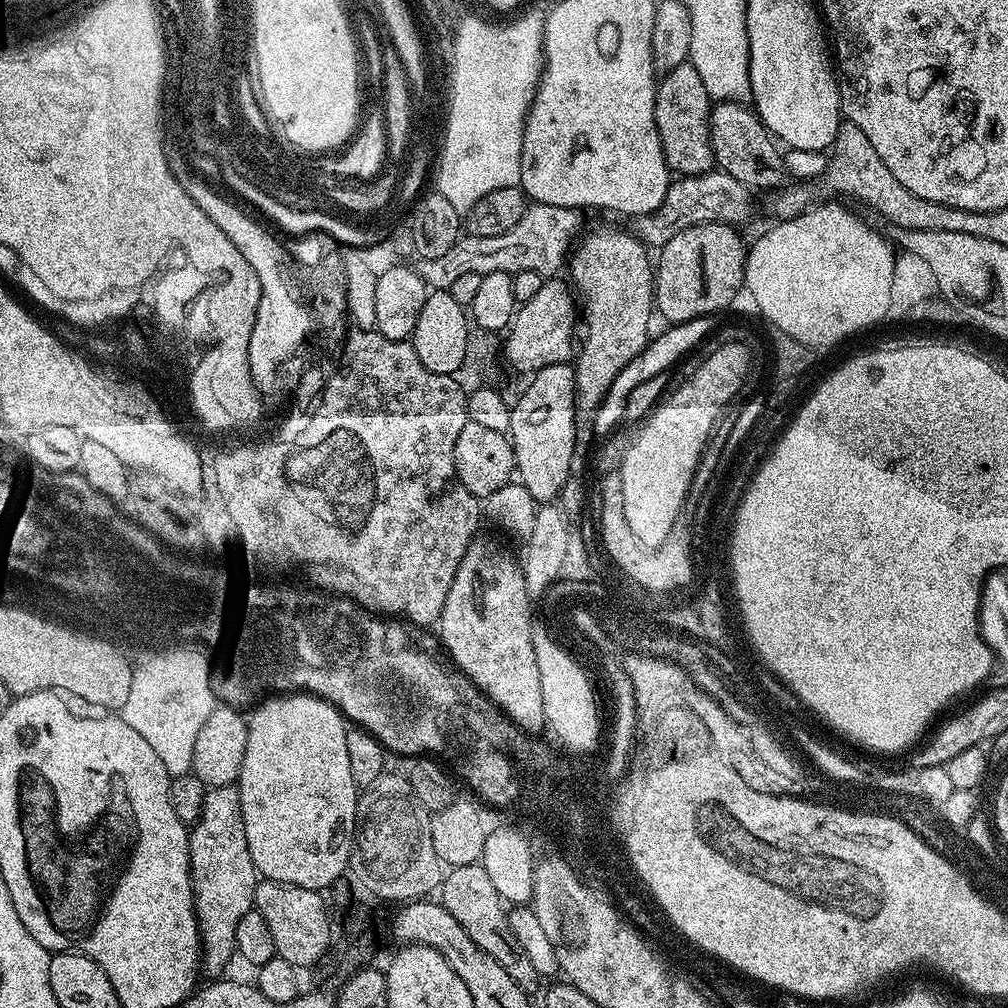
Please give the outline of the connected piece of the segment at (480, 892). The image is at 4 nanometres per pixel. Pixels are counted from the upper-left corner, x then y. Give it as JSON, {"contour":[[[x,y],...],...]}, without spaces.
{"contour":[[[477,862],[452,868],[443,877],[438,888],[439,894],[439,903],[444,905],[447,912],[454,914],[458,926],[462,926],[466,930],[466,934],[470,934],[470,938],[474,938],[474,946],[482,946],[482,950],[486,950],[486,954],[490,954],[490,958],[498,961],[506,969],[506,974],[510,974],[510,978],[514,978],[514,982],[518,982],[518,986],[522,986],[524,992],[535,994],[536,991],[538,991],[537,993],[541,991],[542,978],[538,974],[538,970],[534,970],[530,958],[526,958],[522,946],[518,946],[518,938],[514,938],[508,925],[506,904],[495,890],[493,883],[490,882],[490,877],[486,874],[482,863]]]}

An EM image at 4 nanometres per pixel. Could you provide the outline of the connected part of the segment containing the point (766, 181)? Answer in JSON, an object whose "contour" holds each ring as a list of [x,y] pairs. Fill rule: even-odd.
{"contour":[[[730,100],[717,101],[713,105],[710,118],[713,163],[749,189],[777,189],[786,180],[783,155],[776,150],[777,145],[771,133],[761,123],[755,111],[744,107],[743,103]]]}

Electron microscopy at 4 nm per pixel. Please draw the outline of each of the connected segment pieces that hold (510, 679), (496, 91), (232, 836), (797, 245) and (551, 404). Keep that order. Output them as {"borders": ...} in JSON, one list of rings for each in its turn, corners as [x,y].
{"borders":[[[[473,539],[472,545],[466,550],[454,574],[454,582],[450,582],[446,604],[442,606],[438,631],[440,640],[444,643],[443,651],[519,728],[523,728],[529,734],[536,734],[546,723],[543,714],[542,683],[539,682],[534,643],[531,641],[534,604],[527,592],[528,583],[520,564],[511,555],[508,557],[494,541],[480,539]]],[[[528,12],[525,16],[517,18],[513,24],[491,24],[486,18],[480,16],[472,20],[472,24],[468,26],[468,30],[460,30],[460,52],[464,50],[464,56],[468,58],[470,64],[470,78],[468,78],[468,86],[466,92],[462,94],[460,100],[452,98],[452,128],[448,132],[447,147],[439,151],[438,165],[440,169],[436,172],[435,191],[442,194],[442,198],[446,198],[446,202],[450,202],[450,206],[454,206],[454,210],[458,210],[462,214],[466,214],[474,206],[474,202],[478,202],[486,194],[490,194],[494,190],[502,190],[503,188],[515,188],[520,182],[520,155],[522,154],[522,138],[524,137],[524,119],[528,117],[528,107],[532,105],[532,98],[536,94],[536,86],[540,83],[540,73],[544,63],[544,16],[541,13]]],[[[223,784],[220,788],[208,788],[205,791],[202,814],[198,822],[191,825],[188,833],[188,853],[192,871],[192,897],[202,941],[202,968],[205,973],[220,974],[231,962],[232,956],[234,960],[238,922],[242,922],[242,914],[253,911],[258,883],[258,873],[250,858],[250,846],[246,846],[246,826],[242,822],[239,787]]],[[[823,202],[811,207],[807,212],[802,213],[792,220],[781,220],[773,223],[774,226],[769,232],[764,232],[756,241],[751,242],[747,249],[747,260],[745,262],[744,283],[746,286],[755,288],[755,296],[760,302],[760,306],[764,308],[768,316],[793,336],[800,337],[800,340],[806,340],[816,347],[817,350],[824,350],[831,344],[836,344],[839,340],[844,340],[847,336],[852,336],[855,332],[860,332],[863,328],[868,328],[871,324],[876,324],[880,319],[884,320],[890,310],[890,294],[891,279],[895,276],[895,264],[897,253],[894,251],[893,245],[889,243],[883,235],[880,236],[867,224],[864,220],[859,220],[854,213],[848,208],[843,208],[840,204],[832,204],[840,202]]],[[[571,363],[551,364],[531,377],[528,389],[511,405],[509,431],[512,448],[516,452],[516,471],[519,483],[539,501],[552,502],[566,486],[570,462],[578,454],[576,443],[576,378]]]]}

